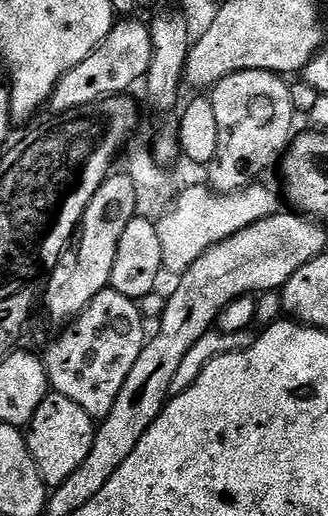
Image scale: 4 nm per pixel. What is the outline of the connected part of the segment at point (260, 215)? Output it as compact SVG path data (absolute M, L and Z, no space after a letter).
M255 183L244 189L231 193L215 193L209 184L190 186L182 189L174 202L169 202L168 208L157 218L156 224L160 235L160 255L162 267L167 274L181 275L204 255L216 243L244 231L262 219L268 219L279 212L278 197L263 183Z

